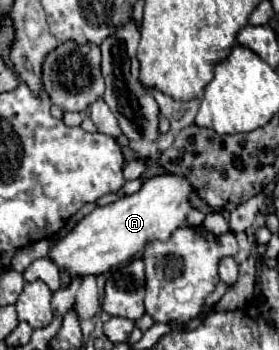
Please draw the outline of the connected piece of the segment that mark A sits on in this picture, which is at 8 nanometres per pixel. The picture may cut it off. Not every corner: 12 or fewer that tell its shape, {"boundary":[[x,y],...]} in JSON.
{"boundary":[[157,175],[97,207],[49,257],[99,275],[167,241],[191,211],[187,177]]}

